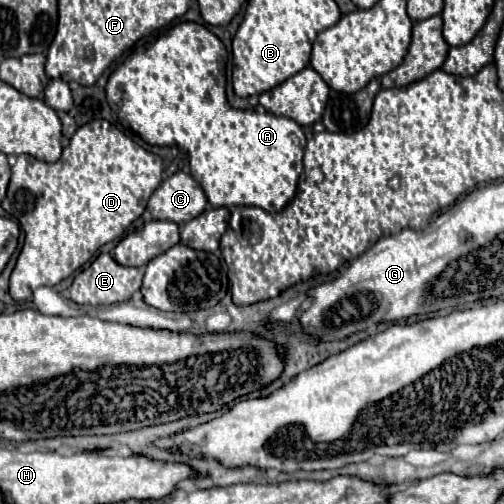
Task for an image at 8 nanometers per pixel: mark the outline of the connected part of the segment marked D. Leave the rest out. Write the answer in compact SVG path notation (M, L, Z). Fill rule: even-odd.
M92 120L80 126L70 144L64 148L62 158L54 164L34 160L28 154L18 156L12 166L12 178L8 194L2 200L2 208L18 218L24 230L24 246L10 276L10 296L14 300L26 300L30 292L40 286L56 286L82 264L86 264L100 246L116 240L136 218L142 216L148 198L162 182L162 158L132 142L108 120Z

